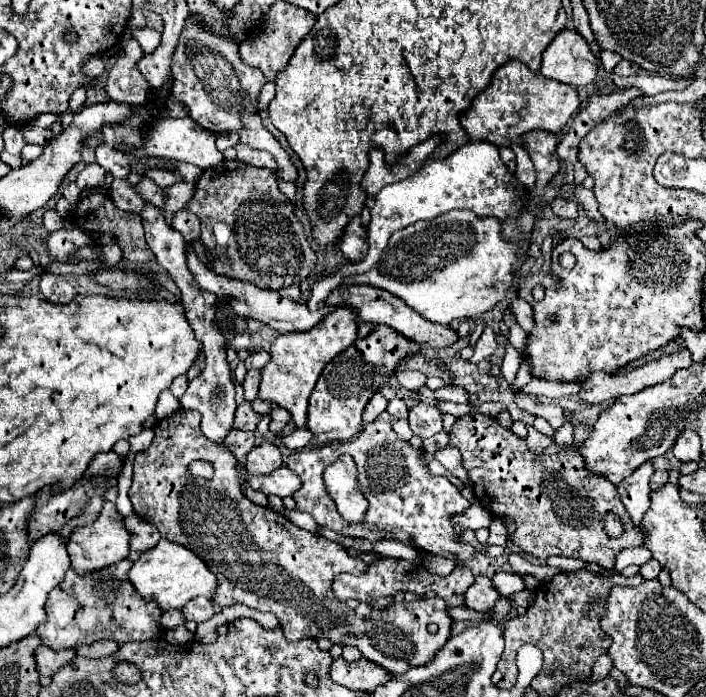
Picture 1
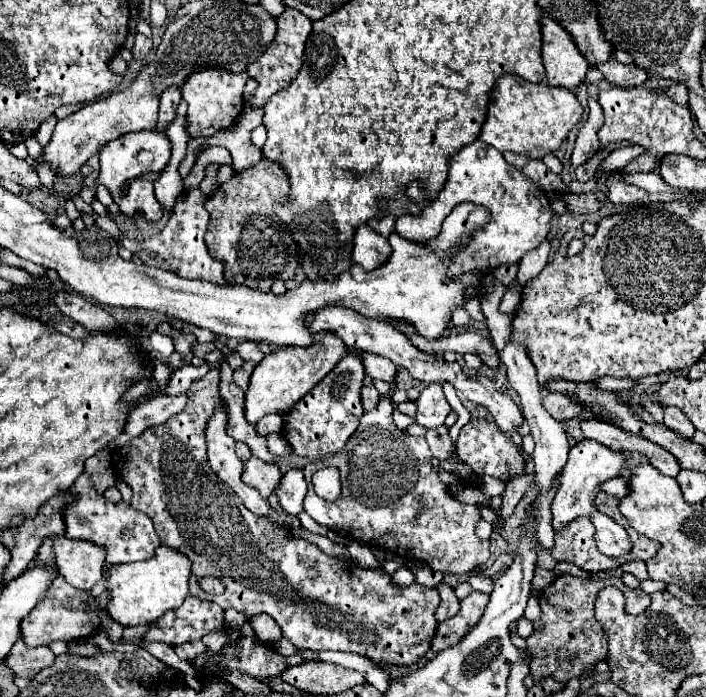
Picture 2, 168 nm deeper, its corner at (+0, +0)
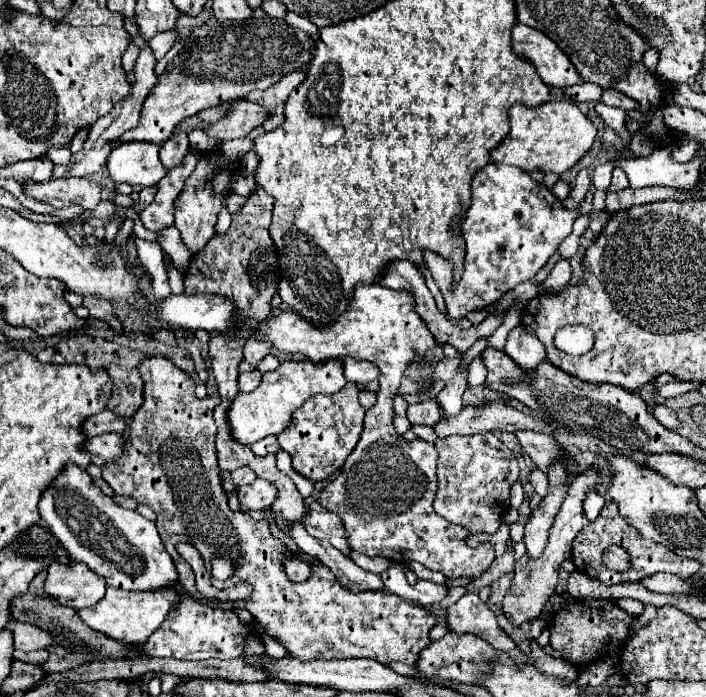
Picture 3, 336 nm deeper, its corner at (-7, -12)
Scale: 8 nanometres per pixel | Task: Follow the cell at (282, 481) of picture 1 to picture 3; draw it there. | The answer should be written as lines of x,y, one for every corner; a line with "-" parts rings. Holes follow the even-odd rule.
311,502
309,514
307,514
303,526
315,538
327,540
337,550
341,550
345,556
351,554
351,548
349,548
349,542
347,542
347,536
345,536
345,526
341,524
341,518
337,514
329,512
327,508
323,508
319,502

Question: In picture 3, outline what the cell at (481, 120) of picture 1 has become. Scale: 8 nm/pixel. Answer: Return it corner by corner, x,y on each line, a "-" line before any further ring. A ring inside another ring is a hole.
569,100
545,102
539,108
527,108
523,104
513,104
509,108
511,132
507,138
491,152
491,160
499,164
511,164
525,172
543,170
563,174
573,168
593,146
597,128
593,122

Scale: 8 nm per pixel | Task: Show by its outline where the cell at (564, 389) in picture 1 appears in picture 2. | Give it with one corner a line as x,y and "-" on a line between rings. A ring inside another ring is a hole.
598,378
592,382
596,388
600,390
612,390
612,392
622,392
628,390
630,386
634,386
634,380
628,378

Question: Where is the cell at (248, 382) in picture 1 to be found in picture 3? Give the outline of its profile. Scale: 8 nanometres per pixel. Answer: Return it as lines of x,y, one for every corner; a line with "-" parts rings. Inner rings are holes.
259,370
239,374
239,390
241,392
251,392
253,388
257,388
259,382
261,382
261,372

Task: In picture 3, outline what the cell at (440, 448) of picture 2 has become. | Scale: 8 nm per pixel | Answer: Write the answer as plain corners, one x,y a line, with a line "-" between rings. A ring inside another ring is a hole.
491,432
437,438
435,448
439,452
435,512
471,532
495,534
503,522
503,514
509,510
509,488
519,478
519,466
513,452

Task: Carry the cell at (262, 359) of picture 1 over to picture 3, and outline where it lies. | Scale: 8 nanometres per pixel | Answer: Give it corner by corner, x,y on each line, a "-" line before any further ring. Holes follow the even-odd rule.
249,340
249,342
245,344
245,360
247,360
249,364
255,364
255,366
257,366
269,352
271,352
271,348
269,348
269,344
265,344
265,342

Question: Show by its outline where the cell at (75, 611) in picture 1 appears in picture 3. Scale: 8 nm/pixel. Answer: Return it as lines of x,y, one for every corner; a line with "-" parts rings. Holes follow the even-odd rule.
7,622
5,630
13,634
13,648
23,650
23,652
35,652
41,648
47,648
53,644
53,636
49,632
43,632
41,628
27,624
27,622

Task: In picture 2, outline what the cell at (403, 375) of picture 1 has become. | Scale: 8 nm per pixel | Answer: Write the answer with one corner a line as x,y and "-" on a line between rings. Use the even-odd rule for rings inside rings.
362,352
362,356
364,356
362,360
364,360
364,366
366,366
366,374
370,378
384,380
384,382
396,380
398,368
390,360
386,360
382,356
376,356
376,354
366,354
366,352

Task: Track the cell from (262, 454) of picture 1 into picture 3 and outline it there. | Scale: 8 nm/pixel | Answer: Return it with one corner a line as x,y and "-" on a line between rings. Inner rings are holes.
257,478
253,484
241,486
237,490
237,496
239,496
241,512
265,510
265,508
269,508
273,504
273,500
277,496
277,488
273,488
273,484
269,484
267,480

